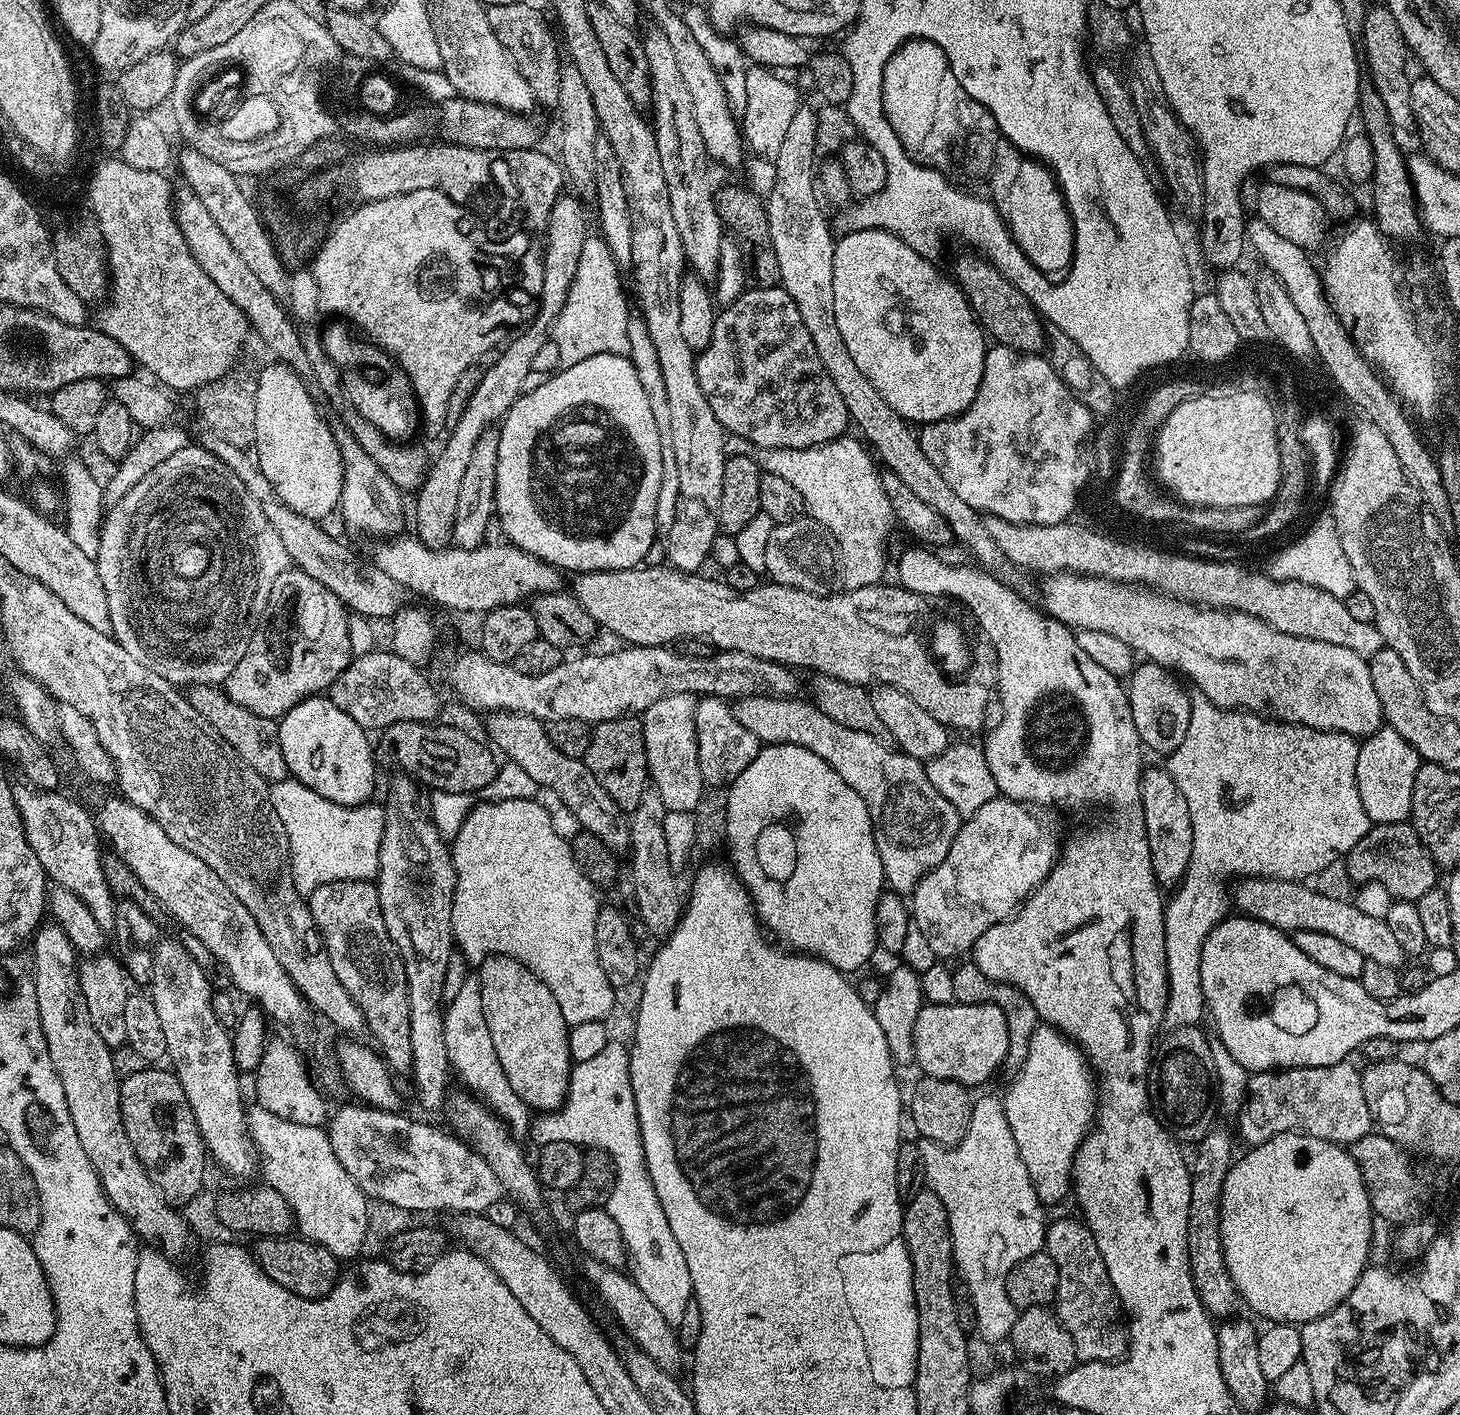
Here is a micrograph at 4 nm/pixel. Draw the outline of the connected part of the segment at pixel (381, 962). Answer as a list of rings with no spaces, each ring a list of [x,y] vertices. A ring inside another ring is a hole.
[[[370,880],[330,882],[307,893],[306,899],[330,954],[330,966],[334,966],[334,974],[338,974],[338,982],[346,986],[346,994],[350,994],[362,1010],[367,1031],[372,1031],[376,1038],[385,1064],[393,1073],[411,1073],[410,1006],[404,959],[386,930],[375,883]]]

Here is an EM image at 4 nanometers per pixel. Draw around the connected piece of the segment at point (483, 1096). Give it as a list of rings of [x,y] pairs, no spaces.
[[[469,974],[466,982],[458,989],[454,1002],[444,1009],[444,1033],[446,1034],[446,1054],[451,1071],[465,1084],[467,1091],[477,1100],[488,1105],[505,1124],[513,1136],[524,1138],[528,1135],[530,1109],[514,1094],[510,1081],[498,1062],[490,1030],[486,1026],[486,1014],[482,1010],[482,986],[479,975]]]

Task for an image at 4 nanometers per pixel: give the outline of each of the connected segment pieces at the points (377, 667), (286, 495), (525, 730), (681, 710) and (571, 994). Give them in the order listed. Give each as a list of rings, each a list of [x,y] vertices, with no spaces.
[[[373,650],[351,660],[346,670],[342,670],[342,674],[338,674],[338,678],[328,687],[328,699],[334,702],[334,706],[338,706],[338,710],[346,710],[346,714],[350,714],[350,718],[354,718],[354,722],[358,722],[358,726],[365,730],[383,730],[394,722],[427,724],[435,721],[440,712],[440,696],[436,693],[435,686],[420,673],[423,671],[417,665],[406,662],[406,658],[398,658],[398,654],[390,650],[380,651]]]
[[[271,363],[255,377],[258,422],[254,459],[274,486],[277,498],[290,510],[317,522],[327,521],[327,516],[339,509],[344,481],[344,463],[333,425],[324,421],[304,385],[305,377],[289,364]]]
[[[492,710],[487,716],[488,721],[484,724],[488,731],[487,739],[497,749],[500,747],[511,763],[522,766],[522,770],[526,770],[526,774],[530,774],[530,778],[534,778],[541,789],[549,788],[568,807],[569,814],[580,823],[579,827],[583,831],[602,838],[602,842],[606,842],[606,846],[614,853],[623,854],[629,851],[628,820],[625,813],[614,802],[614,798],[610,798],[610,794],[606,794],[606,790],[598,786],[598,778],[590,774],[583,760],[566,758],[566,754],[562,754],[562,750],[558,750],[558,746],[550,742],[545,721],[521,712]]]
[[[690,692],[668,695],[654,702],[642,714],[649,779],[653,789],[662,798],[665,811],[695,811],[706,791],[698,766],[697,727],[694,723],[697,699],[696,694]]]
[[[539,799],[503,800],[502,802],[489,800],[477,803],[469,810],[468,816],[458,830],[458,834],[451,837],[450,851],[454,874],[456,875],[456,889],[452,899],[452,938],[455,947],[464,955],[469,965],[479,966],[487,956],[509,956],[518,962],[522,962],[522,966],[526,966],[526,970],[530,970],[539,980],[546,982],[550,994],[554,994],[554,999],[558,1001],[558,1006],[562,1010],[562,1018],[566,1018],[568,1025],[598,1022],[599,1020],[607,1021],[608,1015],[612,1012],[612,1007],[616,1004],[618,992],[606,978],[602,966],[598,966],[598,954],[594,946],[594,922],[602,907],[601,893],[590,882],[590,878],[586,878],[586,874],[582,874],[578,862],[574,862],[571,843],[560,837],[560,832],[556,829],[551,814],[540,803]]]

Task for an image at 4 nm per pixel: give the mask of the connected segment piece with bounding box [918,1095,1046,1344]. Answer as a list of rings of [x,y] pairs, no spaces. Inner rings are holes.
[[[999,1095],[973,1099],[970,1130],[962,1142],[945,1146],[921,1139],[918,1145],[927,1191],[938,1194],[946,1206],[952,1262],[972,1299],[976,1332],[988,1344],[1005,1343],[1011,1337],[1018,1309],[1006,1294],[1004,1279],[1022,1258],[1044,1248],[1046,1208],[1026,1174],[1014,1134],[1010,1134],[1003,1099]]]

